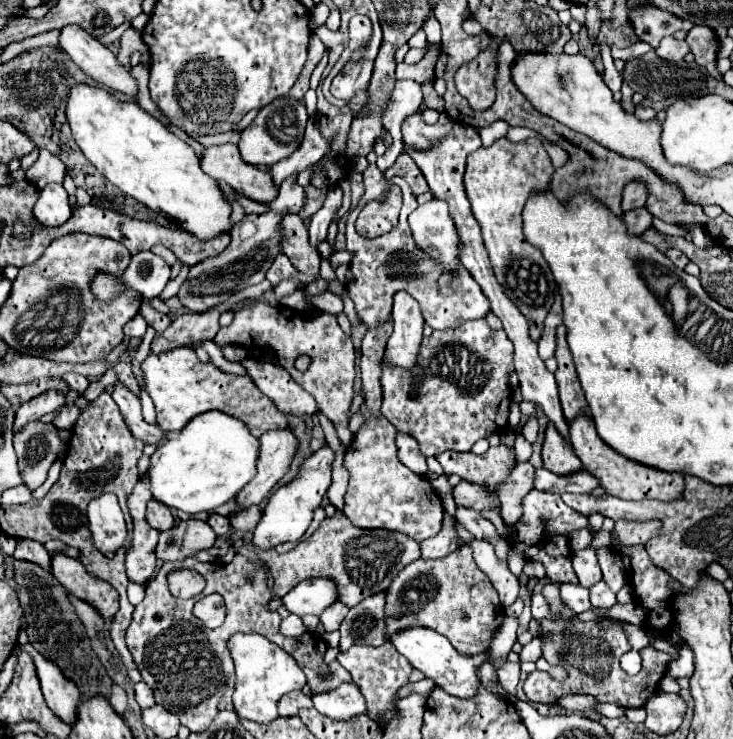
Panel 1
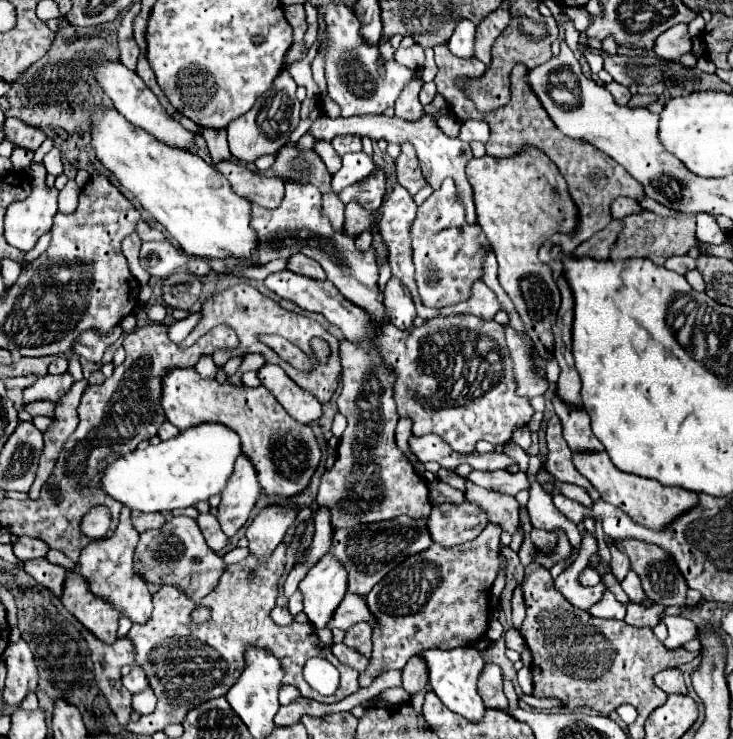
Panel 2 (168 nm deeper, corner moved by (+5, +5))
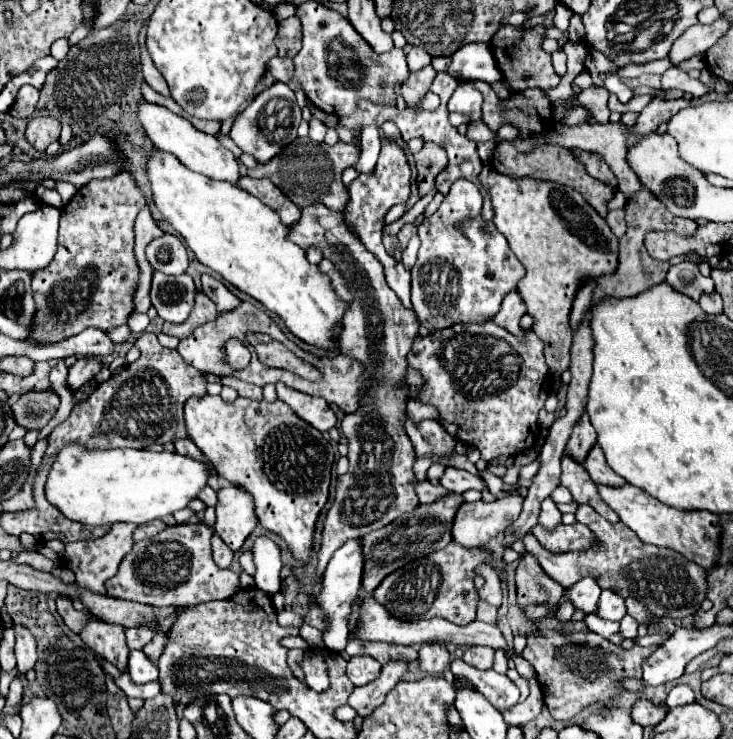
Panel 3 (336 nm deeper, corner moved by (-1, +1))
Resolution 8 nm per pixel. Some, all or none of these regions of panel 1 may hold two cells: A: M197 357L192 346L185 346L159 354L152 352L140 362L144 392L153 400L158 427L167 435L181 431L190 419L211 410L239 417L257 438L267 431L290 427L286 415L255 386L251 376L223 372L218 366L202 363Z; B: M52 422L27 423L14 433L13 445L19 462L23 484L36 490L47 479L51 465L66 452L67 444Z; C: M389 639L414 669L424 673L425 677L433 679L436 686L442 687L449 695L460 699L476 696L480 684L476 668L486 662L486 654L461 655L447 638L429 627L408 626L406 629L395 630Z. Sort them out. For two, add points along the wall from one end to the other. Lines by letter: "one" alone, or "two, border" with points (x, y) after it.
A: one
B: one
C: one

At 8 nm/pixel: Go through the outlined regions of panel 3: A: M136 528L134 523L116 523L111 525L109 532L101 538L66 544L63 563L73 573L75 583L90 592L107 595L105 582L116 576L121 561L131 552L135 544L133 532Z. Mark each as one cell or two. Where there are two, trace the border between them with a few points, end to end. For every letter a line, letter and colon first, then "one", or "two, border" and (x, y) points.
A: one

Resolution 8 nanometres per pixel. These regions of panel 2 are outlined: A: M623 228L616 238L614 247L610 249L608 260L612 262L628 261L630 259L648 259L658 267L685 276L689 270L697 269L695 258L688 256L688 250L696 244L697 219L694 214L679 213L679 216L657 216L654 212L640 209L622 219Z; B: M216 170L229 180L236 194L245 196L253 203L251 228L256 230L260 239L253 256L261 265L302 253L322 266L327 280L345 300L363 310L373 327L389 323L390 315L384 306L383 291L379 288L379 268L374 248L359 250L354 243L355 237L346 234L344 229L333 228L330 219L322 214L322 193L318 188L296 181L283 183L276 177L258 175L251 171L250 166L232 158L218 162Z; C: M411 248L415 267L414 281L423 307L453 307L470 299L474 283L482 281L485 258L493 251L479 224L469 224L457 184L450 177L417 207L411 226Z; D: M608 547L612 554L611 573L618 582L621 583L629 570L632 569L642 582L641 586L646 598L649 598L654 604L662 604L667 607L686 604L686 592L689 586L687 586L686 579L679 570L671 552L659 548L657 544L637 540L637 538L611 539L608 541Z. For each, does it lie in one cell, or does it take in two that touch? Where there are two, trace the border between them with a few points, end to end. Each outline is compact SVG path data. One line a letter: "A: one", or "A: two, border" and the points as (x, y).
A: two, border (686, 255), (672, 255), (663, 264), (664, 266)
B: two, border (285, 183), (282, 201), (276, 208), (253, 204)
C: one
D: two, border (610, 540), (626, 556), (631, 568)

